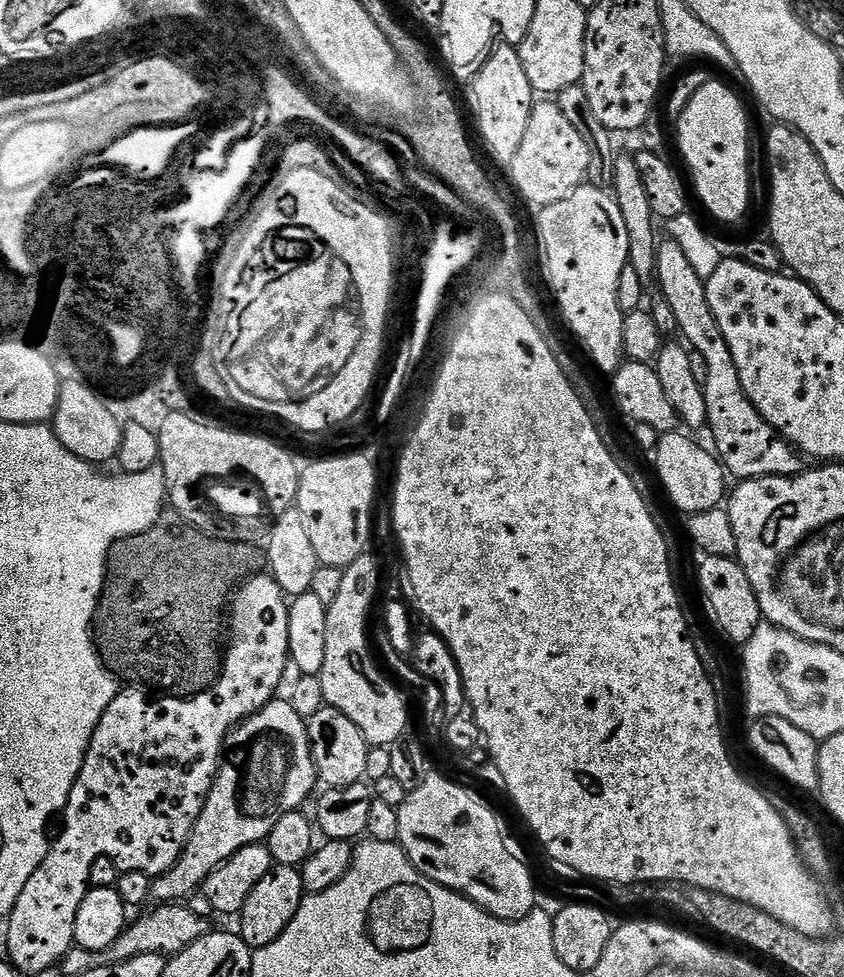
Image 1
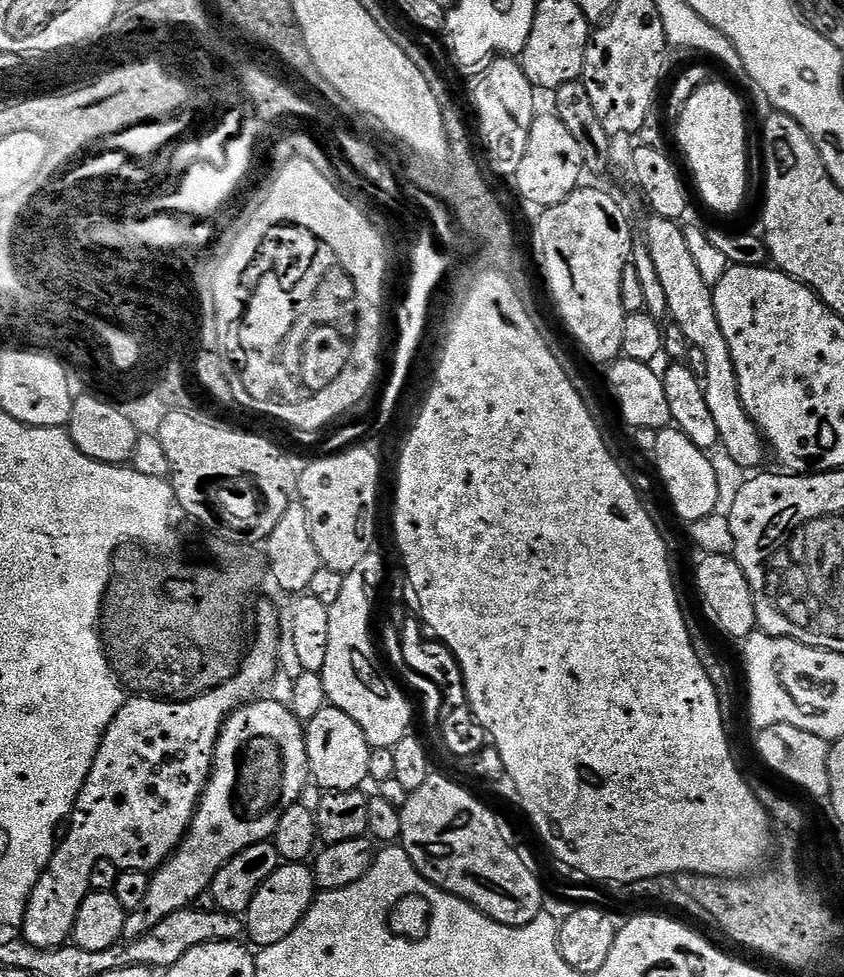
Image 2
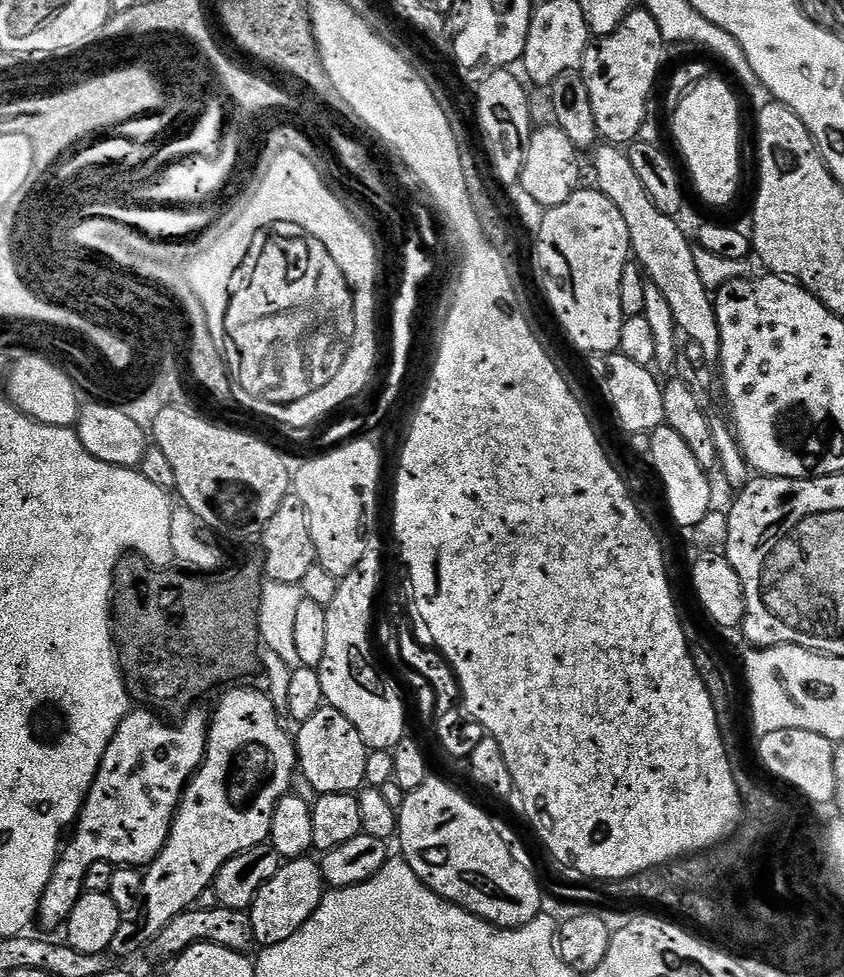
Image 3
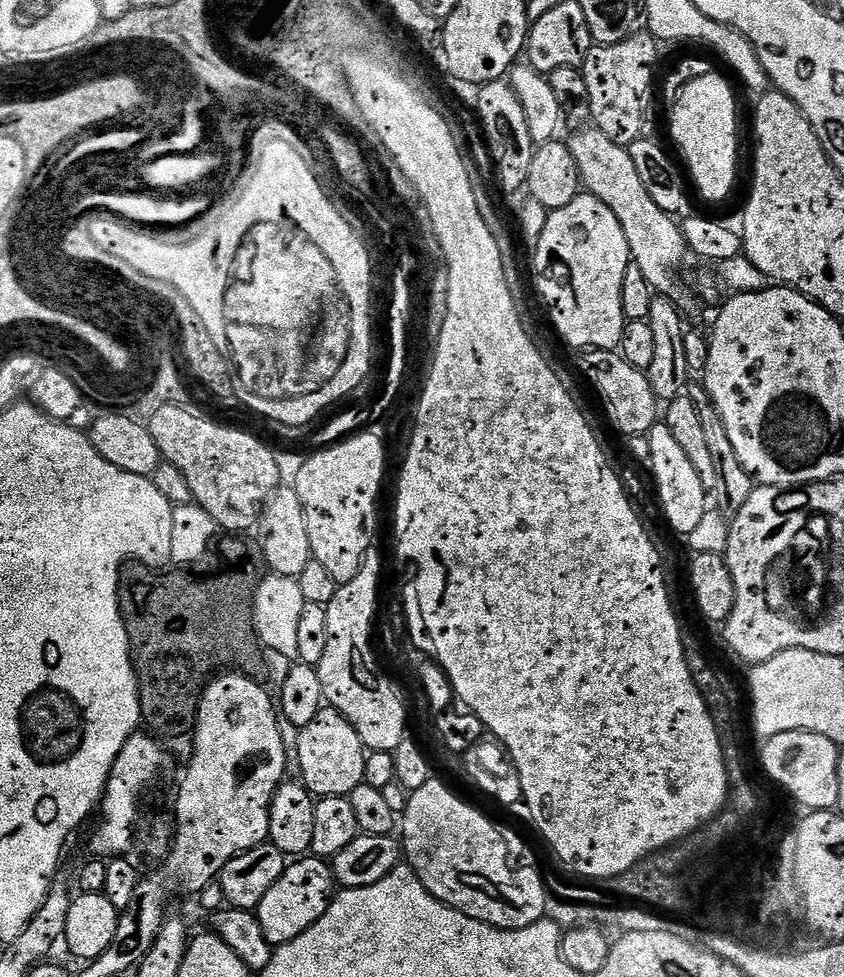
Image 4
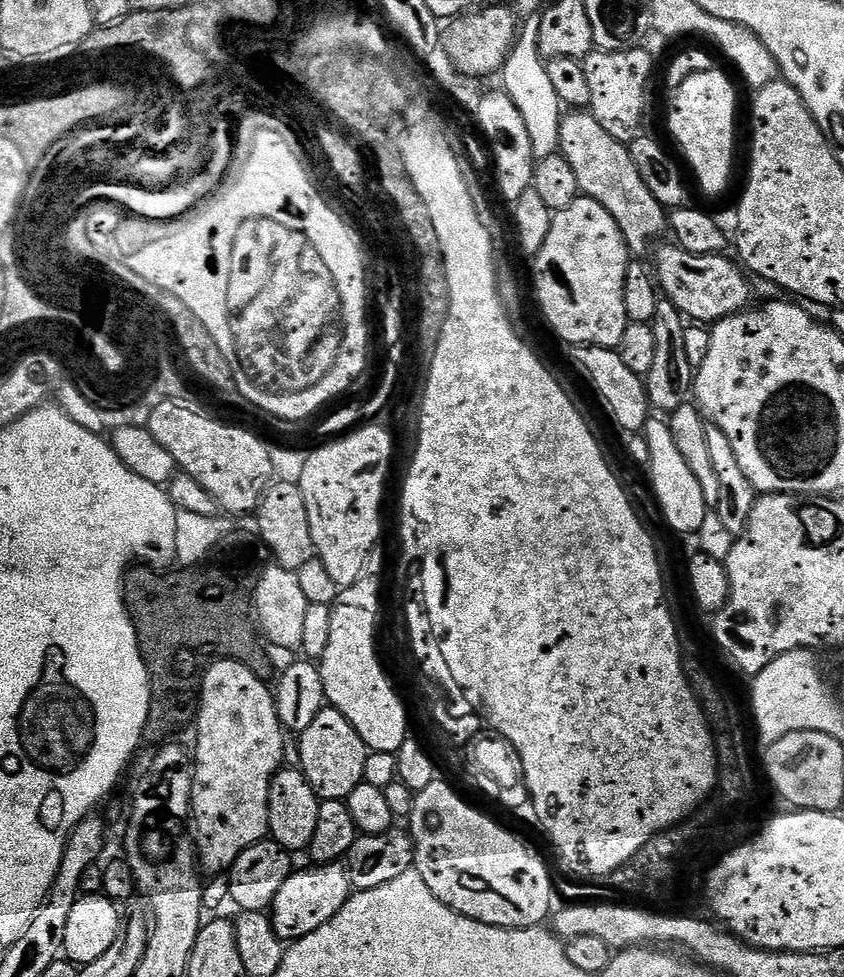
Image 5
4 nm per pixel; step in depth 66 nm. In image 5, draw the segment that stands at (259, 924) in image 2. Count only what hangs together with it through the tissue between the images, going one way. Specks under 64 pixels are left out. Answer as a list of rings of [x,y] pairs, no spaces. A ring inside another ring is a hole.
[[[343,863],[318,864],[293,871],[286,882],[282,882],[282,890],[278,890],[278,898],[274,898],[270,909],[272,925],[280,939],[285,942],[301,940],[306,934],[314,934],[318,926],[326,926],[353,894],[352,879]]]

